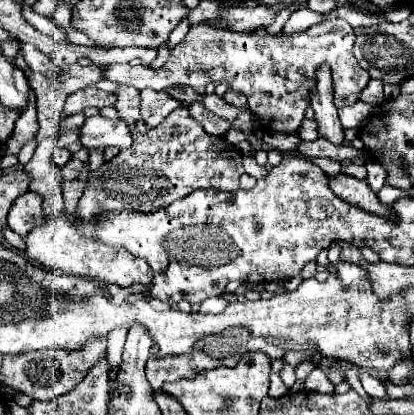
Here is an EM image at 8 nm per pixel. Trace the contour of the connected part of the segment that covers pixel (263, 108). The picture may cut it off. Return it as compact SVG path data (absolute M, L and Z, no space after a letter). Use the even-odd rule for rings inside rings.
M329 17L319 25L313 25L301 33L275 33L271 35L267 27L259 27L247 33L231 33L231 31L219 31L211 29L209 25L197 25L191 27L185 39L173 47L173 53L159 71L147 67L147 65L107 65L103 69L103 79L119 83L119 85L131 85L135 89L165 89L165 87L193 87L195 91L201 91L209 81L227 81L231 89L239 89L247 97L247 109L255 115L261 127L265 127L269 133L285 133L285 135L299 135L299 127L305 119L305 109L311 105L311 95L317 85L317 69L327 63L331 67L333 75L333 103L337 109L345 105L353 105L359 101L359 95L367 81L371 79L365 69L361 69L359 61L353 55L353 43L355 33L349 27L347 21L339 17Z

